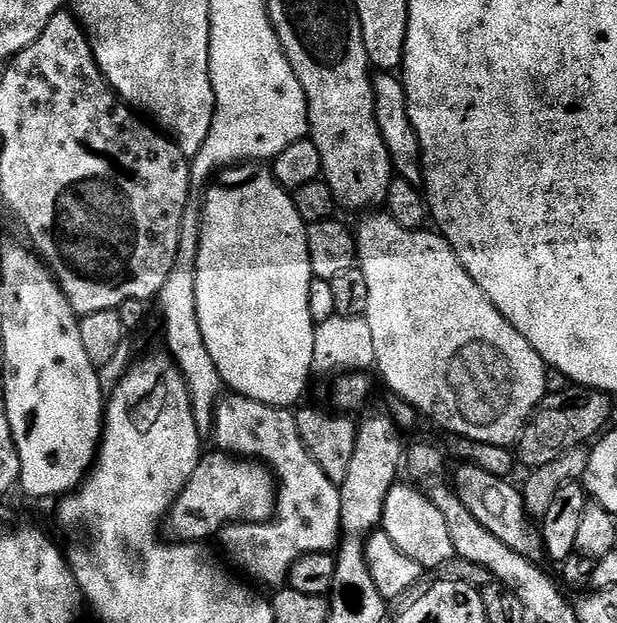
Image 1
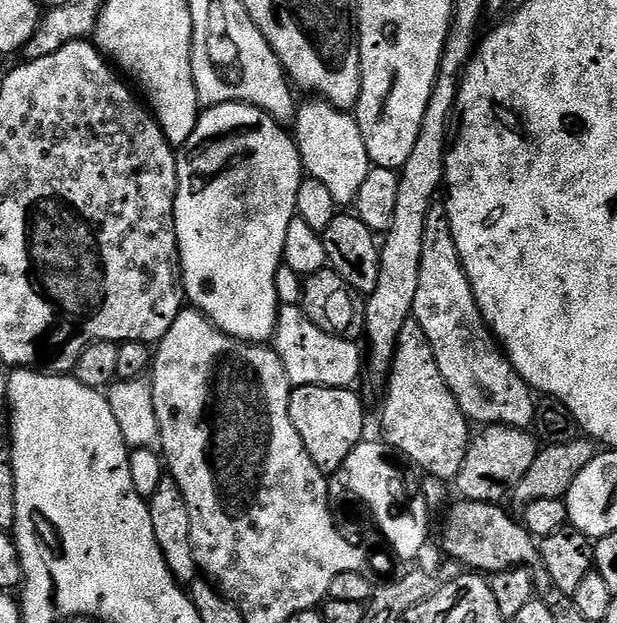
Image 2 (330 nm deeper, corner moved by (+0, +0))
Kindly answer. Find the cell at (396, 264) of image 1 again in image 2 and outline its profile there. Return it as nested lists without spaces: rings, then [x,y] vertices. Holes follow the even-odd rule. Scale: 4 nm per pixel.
[[[312,98],[309,101],[309,104],[301,103],[297,107],[294,117],[294,139],[296,148],[300,151],[300,163],[304,165],[304,171],[308,176],[318,178],[318,182],[323,182],[329,188],[338,206],[351,205],[359,194],[359,188],[366,182],[370,169],[366,142],[362,142],[362,130],[358,130],[355,115],[349,114],[345,109],[336,108],[319,98]]]

